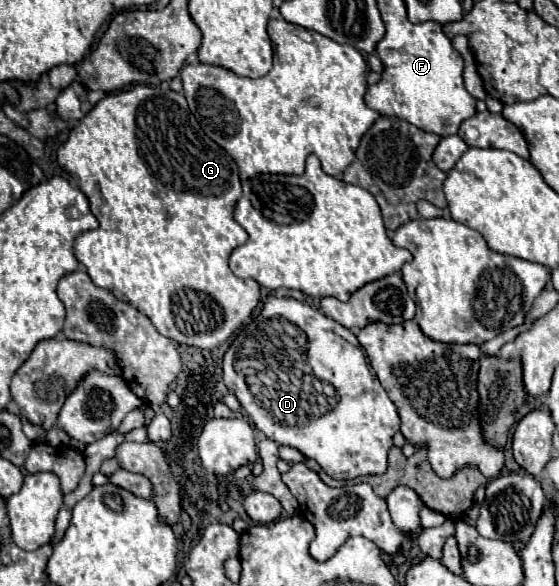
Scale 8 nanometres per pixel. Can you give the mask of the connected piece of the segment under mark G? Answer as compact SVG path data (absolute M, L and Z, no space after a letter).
M135 85L129 91L121 91L121 93L111 93L105 95L69 133L69 139L63 147L59 147L57 151L57 161L59 165L77 181L73 181L87 197L91 203L91 211L99 221L99 229L95 231L87 231L81 233L75 239L73 251L75 257L85 265L91 281L97 287L109 289L117 299L127 301L129 305L133 305L135 309L139 309L143 315L149 317L149 321L155 325L155 329L169 337L175 339L181 345L193 345L199 349L215 349L221 343L225 343L253 313L253 309L259 303L261 297L261 287L255 279L239 279L233 275L233 271L229 269L227 261L229 255L235 247L243 245L247 241L247 231L233 219L233 211L235 205L241 197L241 183L239 183L239 169L237 163L233 161L231 155L227 155L219 145L215 145L199 127L197 119L189 113L187 109L187 101L181 93L175 93L171 89L161 89L161 87L153 87L153 85Z

